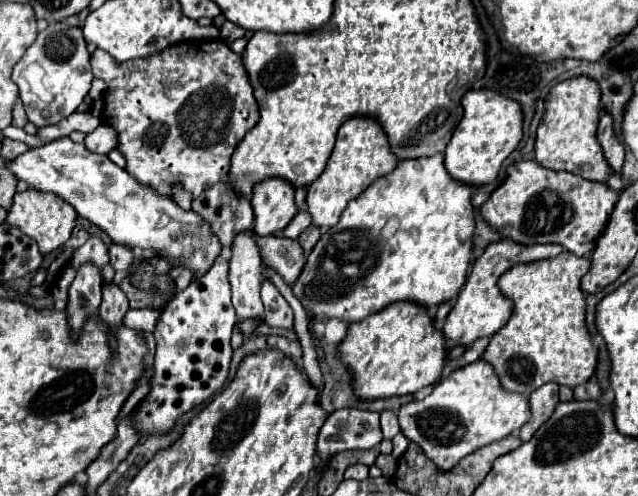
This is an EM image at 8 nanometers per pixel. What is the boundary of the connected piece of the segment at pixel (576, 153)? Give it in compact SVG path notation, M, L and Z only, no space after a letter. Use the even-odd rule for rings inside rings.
M587 76L571 78L557 84L547 96L545 116L537 130L535 160L551 170L565 170L585 176L593 182L605 182L611 174L611 166L603 156L603 148L597 144L597 122L601 110L599 84Z

